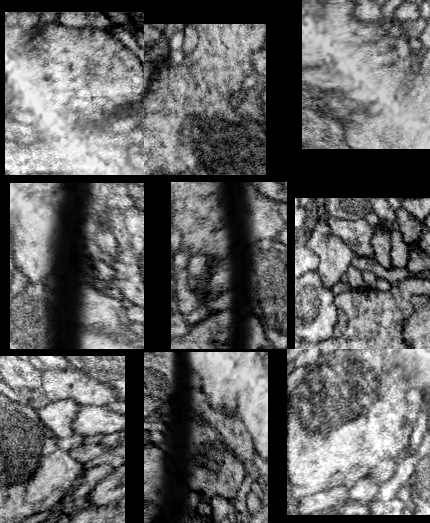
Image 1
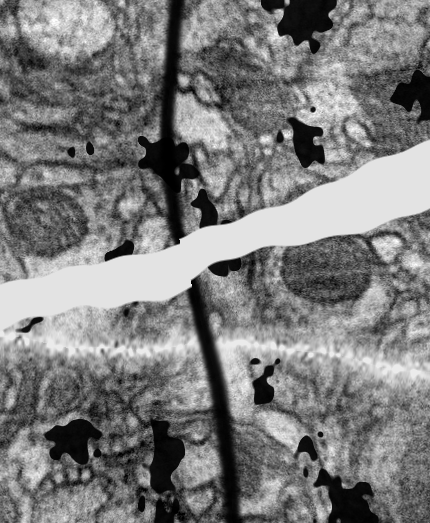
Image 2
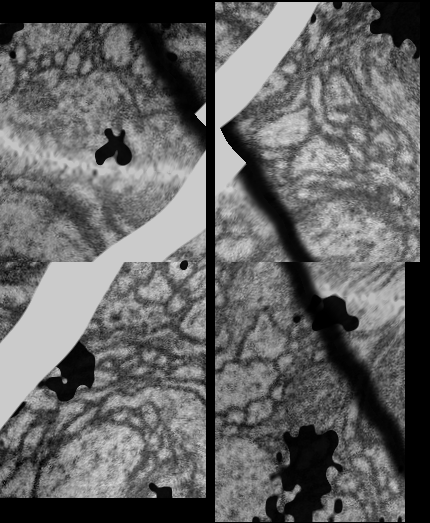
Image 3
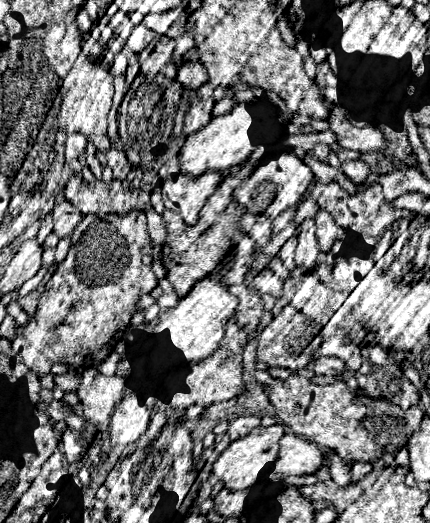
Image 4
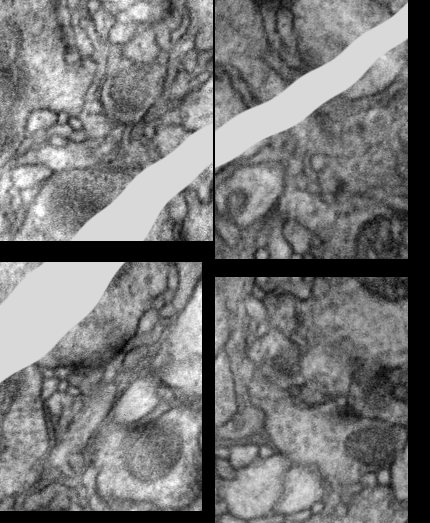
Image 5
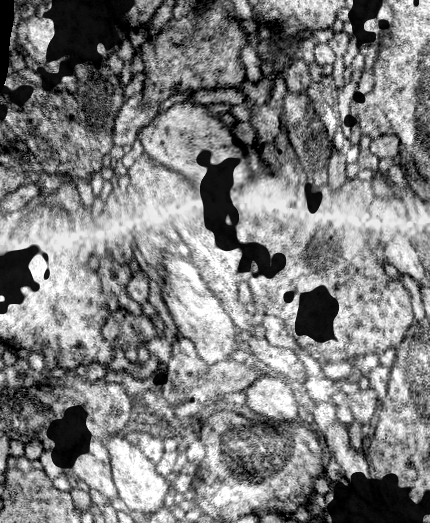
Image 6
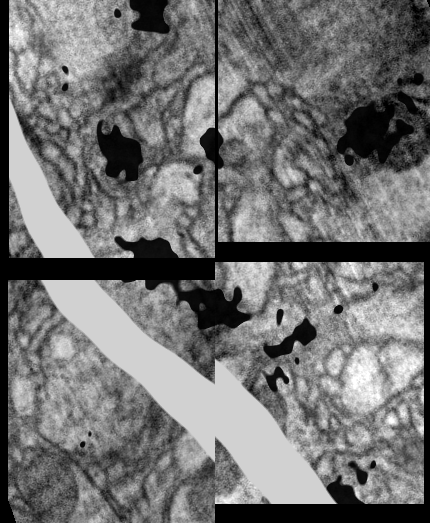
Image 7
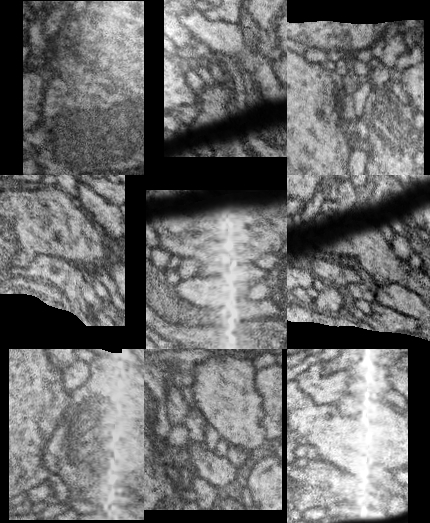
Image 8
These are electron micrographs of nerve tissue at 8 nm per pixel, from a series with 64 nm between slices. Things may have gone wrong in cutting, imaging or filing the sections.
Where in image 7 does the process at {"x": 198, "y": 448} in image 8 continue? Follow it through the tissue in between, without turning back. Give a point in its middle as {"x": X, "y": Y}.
{"x": 148, "y": 122}

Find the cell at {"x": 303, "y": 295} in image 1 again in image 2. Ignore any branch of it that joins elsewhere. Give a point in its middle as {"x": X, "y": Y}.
{"x": 8, "y": 513}

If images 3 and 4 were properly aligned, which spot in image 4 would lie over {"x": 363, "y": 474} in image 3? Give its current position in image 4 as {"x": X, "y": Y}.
{"x": 108, "y": 22}

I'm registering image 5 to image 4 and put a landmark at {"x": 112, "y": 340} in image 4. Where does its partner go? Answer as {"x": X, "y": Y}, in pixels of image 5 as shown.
{"x": 120, "y": 342}

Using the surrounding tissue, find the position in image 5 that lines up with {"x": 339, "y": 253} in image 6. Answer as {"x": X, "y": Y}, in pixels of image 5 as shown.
{"x": 59, "y": 212}

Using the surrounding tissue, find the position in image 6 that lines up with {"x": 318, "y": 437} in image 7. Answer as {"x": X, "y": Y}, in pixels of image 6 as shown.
{"x": 199, "y": 500}

